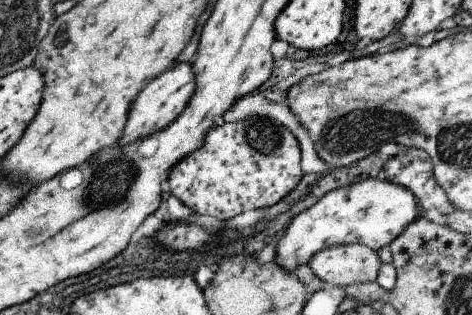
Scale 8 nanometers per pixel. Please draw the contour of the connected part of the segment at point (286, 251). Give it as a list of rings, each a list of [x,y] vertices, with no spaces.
[[[382,177],[360,181],[352,187],[336,189],[326,193],[316,205],[308,211],[302,211],[292,219],[286,227],[286,233],[278,239],[276,267],[280,265],[286,273],[296,271],[298,267],[306,267],[312,257],[330,247],[342,245],[366,245],[376,253],[386,249],[392,241],[396,241],[406,227],[412,225],[416,215],[416,197],[406,187],[384,181]]]

